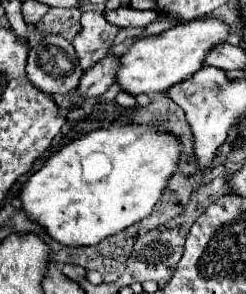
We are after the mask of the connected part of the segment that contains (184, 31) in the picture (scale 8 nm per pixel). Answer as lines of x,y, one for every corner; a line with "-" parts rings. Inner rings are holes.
198,18
184,24
176,24
156,36
138,38
124,54
118,56
120,66
116,70
116,84
120,90
136,96
136,94
158,94
168,90
170,86
184,82
194,72
202,68
206,54
216,46
222,44
228,36
228,26
220,20
212,18

